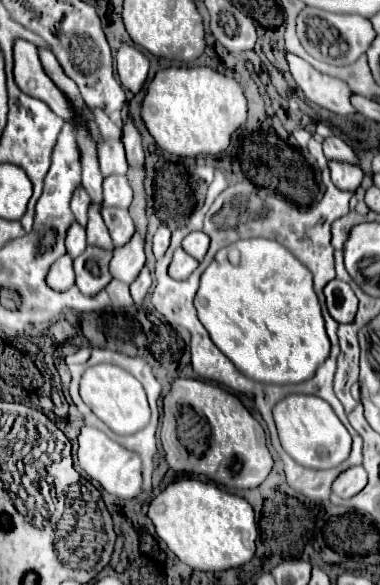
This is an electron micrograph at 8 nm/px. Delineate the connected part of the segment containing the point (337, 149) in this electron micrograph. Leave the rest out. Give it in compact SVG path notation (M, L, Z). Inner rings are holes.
M330 136L330 138L324 140L324 154L326 154L328 160L360 166L360 160L354 154L354 150L342 138L338 138L338 136Z

